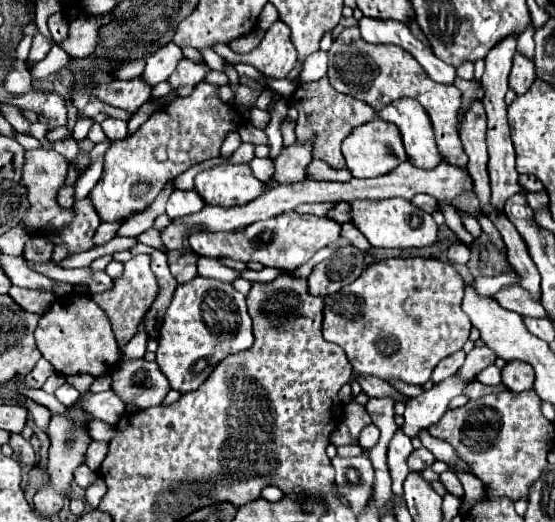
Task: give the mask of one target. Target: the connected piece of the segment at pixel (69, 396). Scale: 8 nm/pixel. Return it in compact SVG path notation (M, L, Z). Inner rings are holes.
M64 383L62 387L58 387L58 389L56 389L56 393L54 393L54 395L56 395L56 399L58 399L60 403L64 403L64 405L68 407L68 405L72 405L72 403L78 399L78 395L80 395L80 393L78 393L72 385Z

